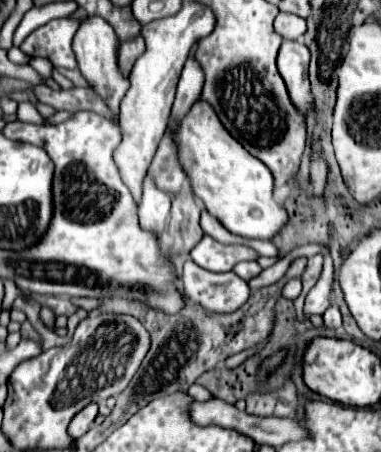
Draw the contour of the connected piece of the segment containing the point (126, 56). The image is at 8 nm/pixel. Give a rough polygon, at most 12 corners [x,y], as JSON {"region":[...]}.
{"region":[[143,35],[119,41],[121,75],[131,73],[133,61],[145,51]]}

